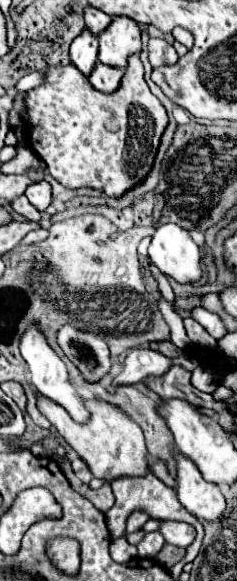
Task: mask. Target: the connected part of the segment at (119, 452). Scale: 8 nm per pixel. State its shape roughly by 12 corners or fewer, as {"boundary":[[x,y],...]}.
{"boundary":[[37,394],[39,412],[95,478],[149,472],[141,426],[115,404],[83,398],[73,422]]}

